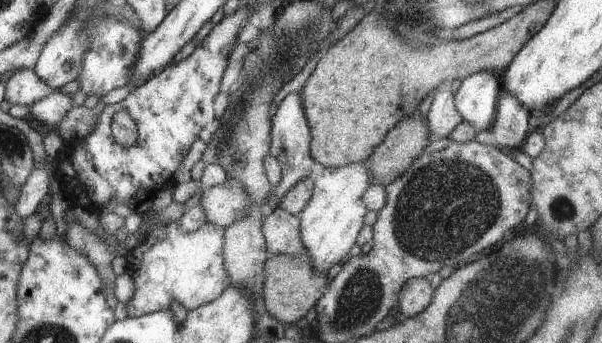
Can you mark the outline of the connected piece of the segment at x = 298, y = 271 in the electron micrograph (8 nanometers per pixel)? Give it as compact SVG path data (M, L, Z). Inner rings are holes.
M306 254L301 255L270 255L264 265L263 300L266 311L276 321L284 325L295 324L304 317L311 307L325 294L326 273L319 274L312 268Z

